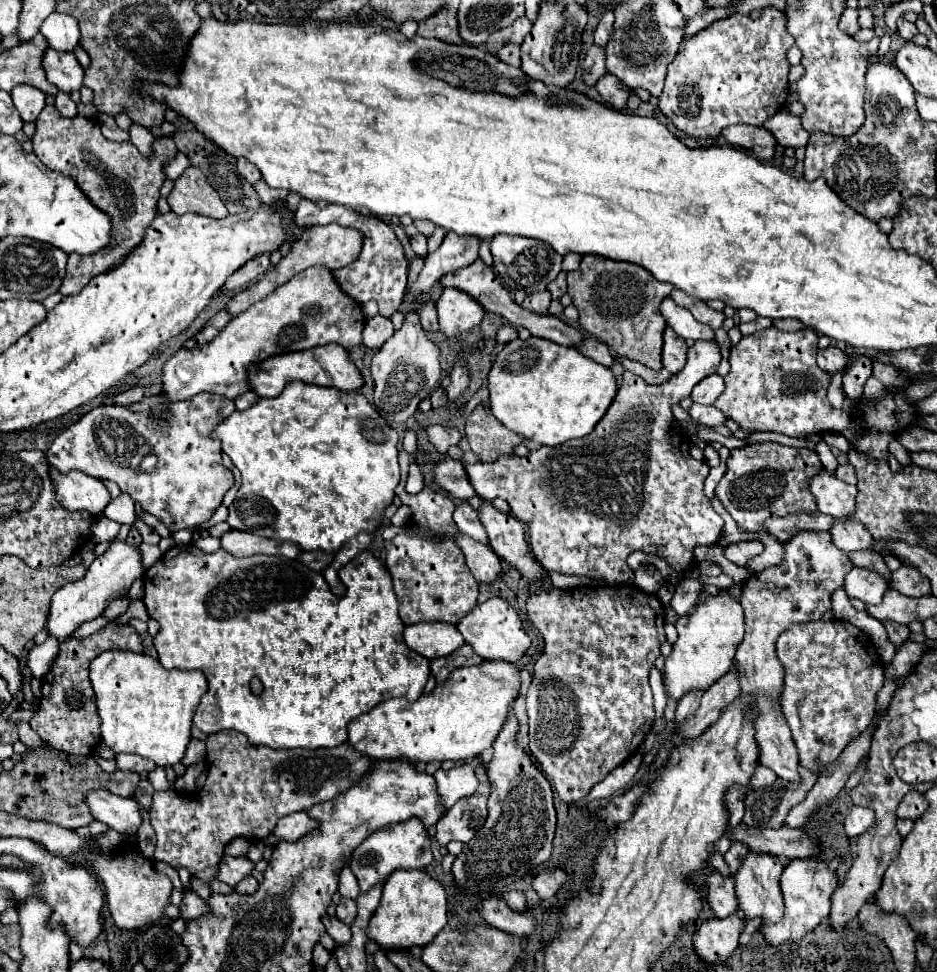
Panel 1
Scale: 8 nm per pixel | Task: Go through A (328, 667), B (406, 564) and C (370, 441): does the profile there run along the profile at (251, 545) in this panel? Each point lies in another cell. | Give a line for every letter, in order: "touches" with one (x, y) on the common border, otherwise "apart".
A: touches (256, 554)
B: apart
C: touches (269, 538)

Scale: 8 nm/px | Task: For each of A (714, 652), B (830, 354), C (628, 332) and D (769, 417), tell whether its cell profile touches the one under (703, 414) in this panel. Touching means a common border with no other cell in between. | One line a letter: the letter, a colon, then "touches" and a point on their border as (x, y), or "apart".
A: apart
B: apart
C: apart
D: touches (721, 411)

